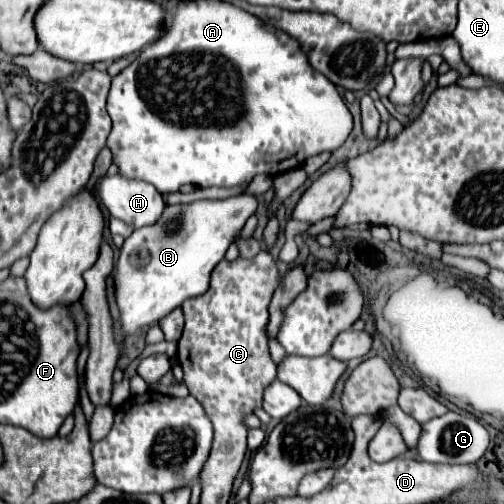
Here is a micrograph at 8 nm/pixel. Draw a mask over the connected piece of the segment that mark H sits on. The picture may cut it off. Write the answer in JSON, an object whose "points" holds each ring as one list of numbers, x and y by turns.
{"points":[[120,173,102,179,100,201,112,217,122,219,136,229,154,225,164,211,164,199,154,185,128,179]]}

